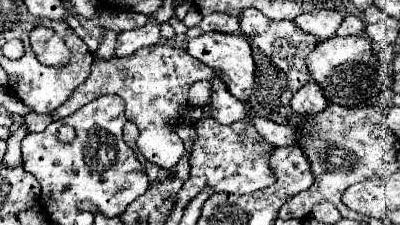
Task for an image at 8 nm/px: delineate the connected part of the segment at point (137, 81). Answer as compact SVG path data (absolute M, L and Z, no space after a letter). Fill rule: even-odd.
M150 45L138 49L134 55L118 59L100 59L94 57L90 77L74 89L74 95L52 113L52 119L64 119L84 107L86 103L116 93L126 101L126 115L132 115L132 123L138 127L138 149L140 153L154 165L162 169L172 169L180 157L184 155L184 143L176 135L176 127L180 125L180 107L188 105L188 91L196 81L212 81L218 73L208 65L202 65L198 59L190 57L186 49L174 45Z

